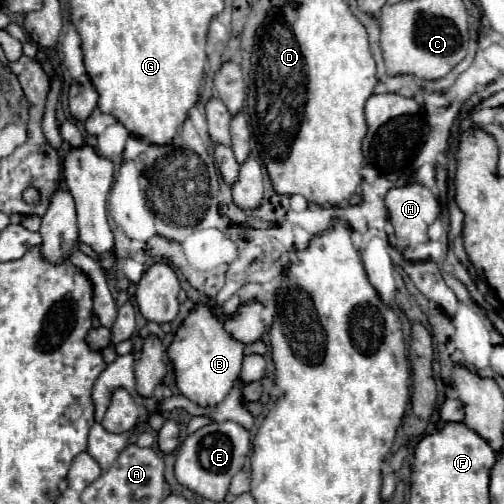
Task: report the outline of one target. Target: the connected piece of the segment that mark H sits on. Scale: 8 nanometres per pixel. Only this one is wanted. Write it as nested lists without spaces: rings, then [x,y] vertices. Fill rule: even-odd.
[[[408,182],[406,186],[388,190],[386,208],[390,212],[396,238],[400,240],[400,248],[414,248],[416,244],[426,242],[426,228],[440,212],[436,196],[420,182]]]

